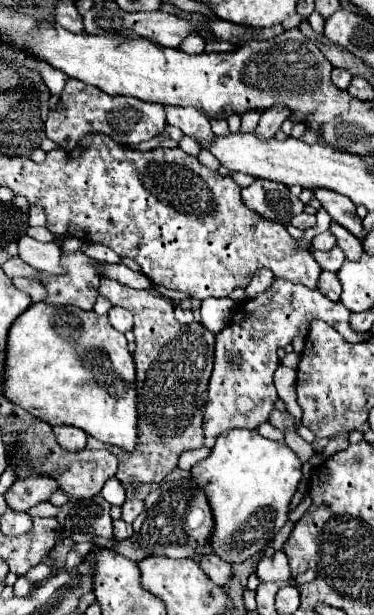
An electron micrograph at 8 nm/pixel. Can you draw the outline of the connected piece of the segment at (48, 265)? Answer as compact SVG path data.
M20 237L18 241L20 259L32 265L38 271L46 271L50 275L64 275L60 267L60 247L56 243L40 243L30 237Z

